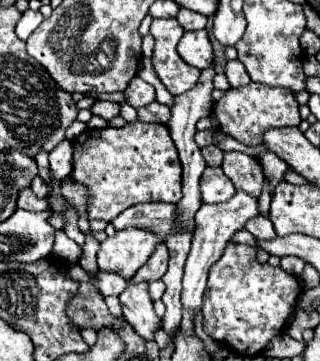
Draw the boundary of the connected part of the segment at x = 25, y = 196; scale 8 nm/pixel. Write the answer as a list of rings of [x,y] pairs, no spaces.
[[[24,188],[24,190],[20,192],[18,200],[16,200],[16,206],[18,206],[18,208],[24,208],[24,210],[44,210],[44,208],[48,206],[48,202],[36,198],[30,188]]]

